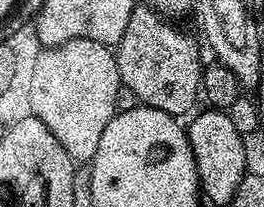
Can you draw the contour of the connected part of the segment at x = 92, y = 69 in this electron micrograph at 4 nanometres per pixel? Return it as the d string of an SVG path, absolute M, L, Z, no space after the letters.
M69 39L58 47L47 47L39 52L30 71L29 114L48 125L48 133L64 145L75 164L89 164L96 153L96 145L100 145L104 125L108 125L119 110L118 92L122 87L122 78L116 65L116 54L105 42L97 39Z

